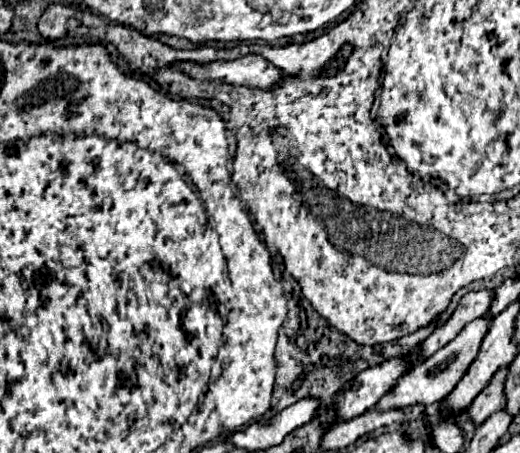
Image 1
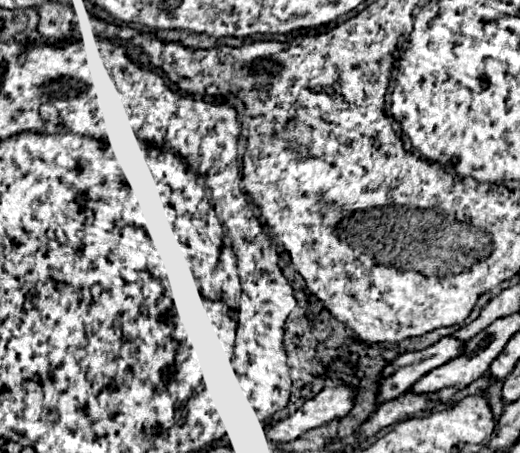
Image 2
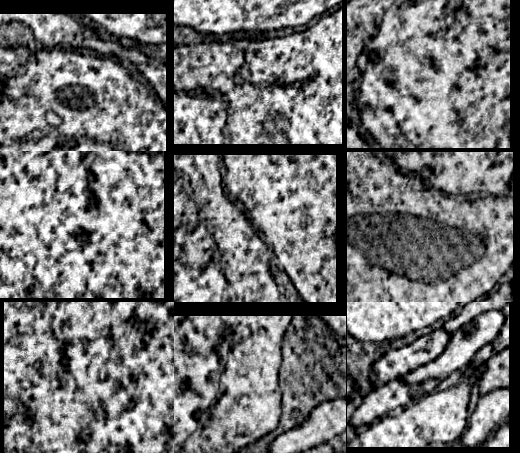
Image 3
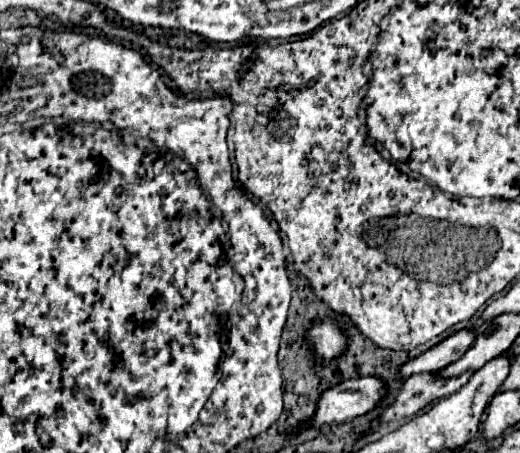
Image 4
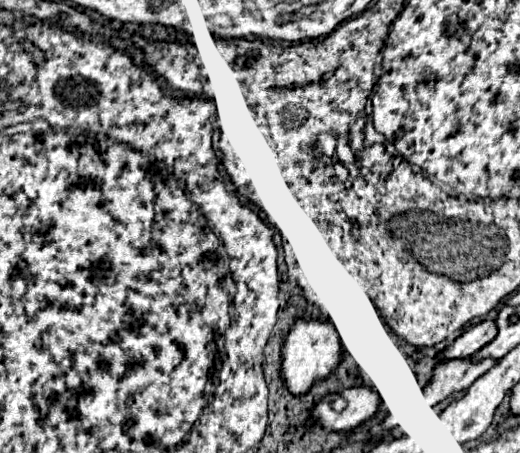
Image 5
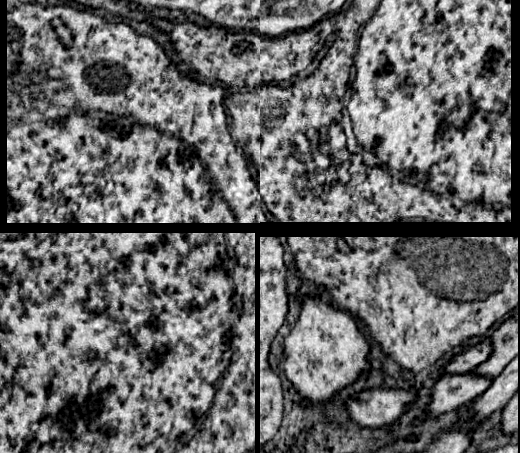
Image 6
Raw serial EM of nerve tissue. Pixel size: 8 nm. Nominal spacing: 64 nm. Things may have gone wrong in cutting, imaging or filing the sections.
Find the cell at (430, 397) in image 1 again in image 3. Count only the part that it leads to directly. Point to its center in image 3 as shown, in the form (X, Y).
(463, 346)

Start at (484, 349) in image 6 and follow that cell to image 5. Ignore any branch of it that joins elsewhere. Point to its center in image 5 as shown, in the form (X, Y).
(472, 339)

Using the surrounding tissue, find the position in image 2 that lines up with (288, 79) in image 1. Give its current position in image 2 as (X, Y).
(299, 75)

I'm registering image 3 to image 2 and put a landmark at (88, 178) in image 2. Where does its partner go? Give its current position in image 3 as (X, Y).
(94, 169)

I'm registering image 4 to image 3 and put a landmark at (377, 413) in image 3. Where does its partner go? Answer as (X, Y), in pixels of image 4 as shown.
(388, 419)

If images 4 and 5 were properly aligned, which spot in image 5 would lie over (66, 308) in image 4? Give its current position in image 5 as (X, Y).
(42, 313)

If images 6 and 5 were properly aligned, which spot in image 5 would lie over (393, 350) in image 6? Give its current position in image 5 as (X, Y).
(412, 333)

